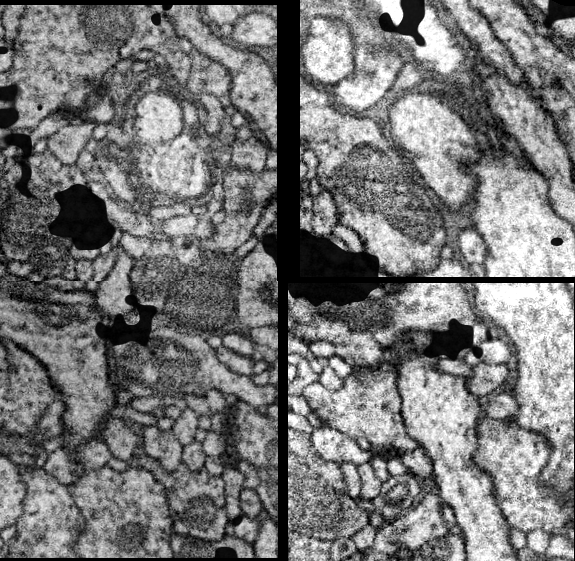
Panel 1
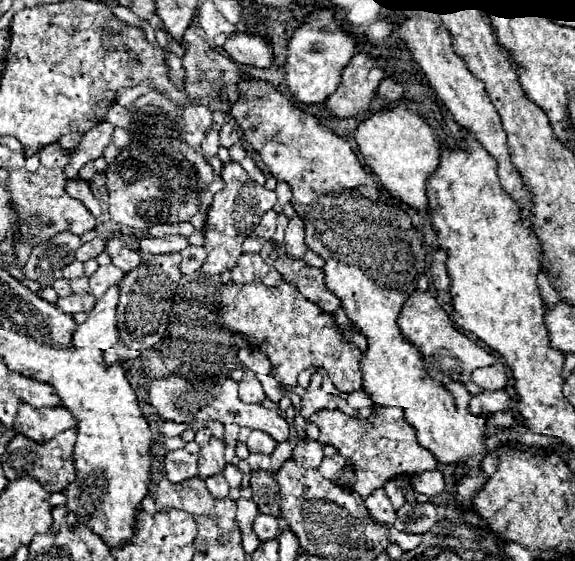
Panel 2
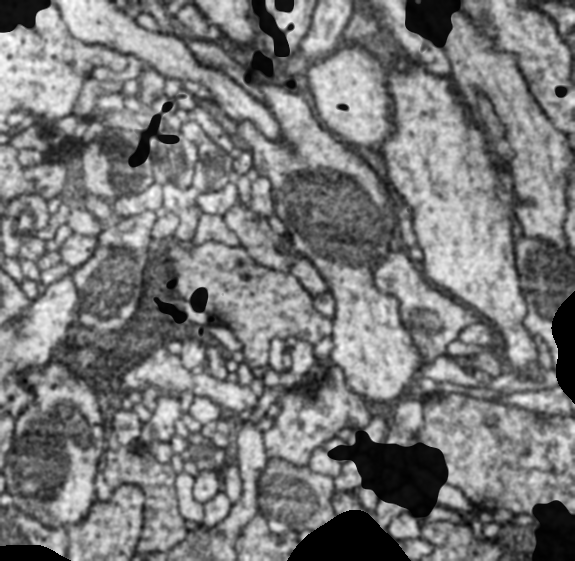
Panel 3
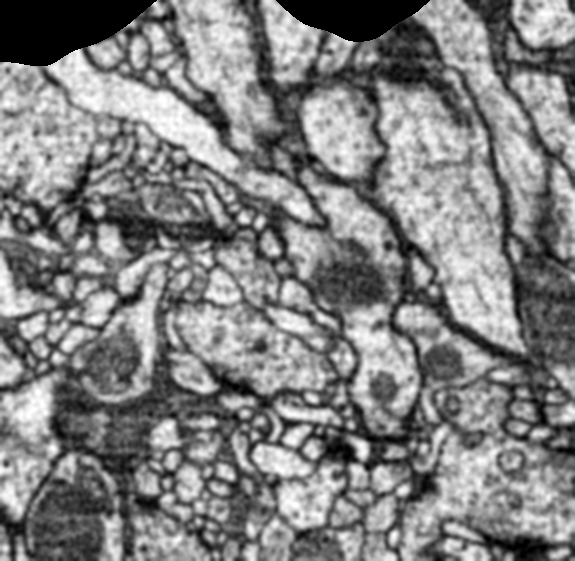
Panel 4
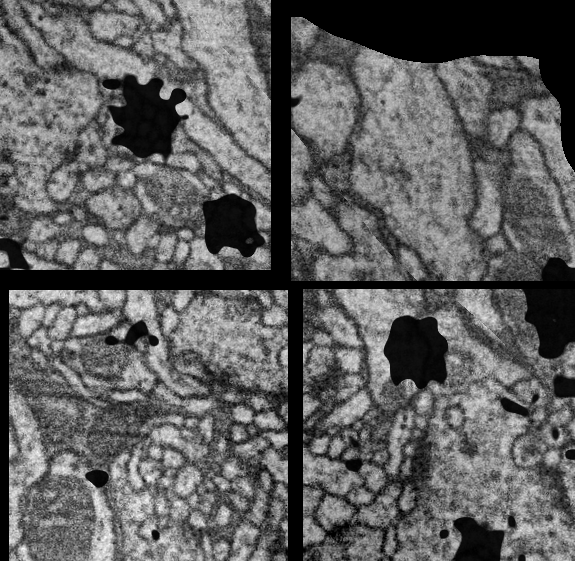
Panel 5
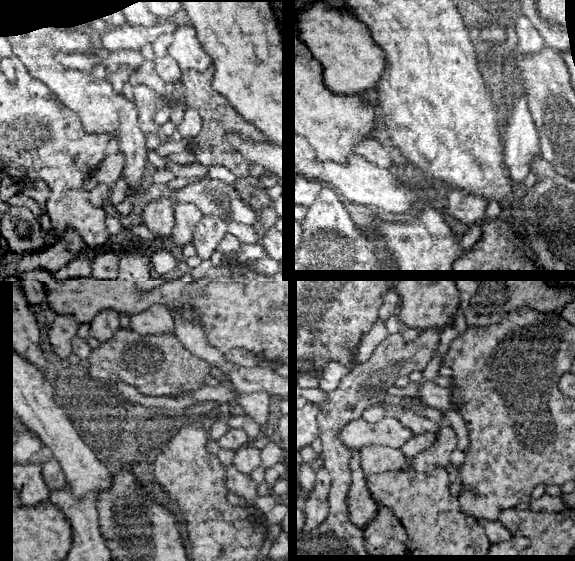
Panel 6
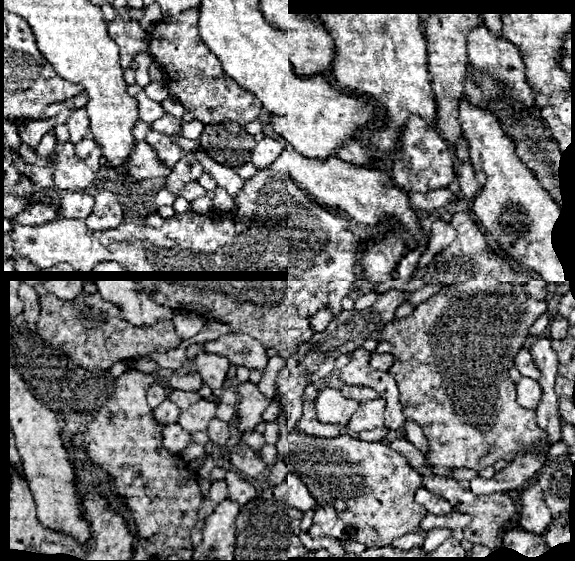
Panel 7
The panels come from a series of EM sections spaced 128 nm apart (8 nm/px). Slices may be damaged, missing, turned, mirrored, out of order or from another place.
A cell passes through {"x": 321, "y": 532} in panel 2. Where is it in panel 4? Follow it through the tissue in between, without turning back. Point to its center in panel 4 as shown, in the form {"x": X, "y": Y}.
{"x": 327, "y": 560}

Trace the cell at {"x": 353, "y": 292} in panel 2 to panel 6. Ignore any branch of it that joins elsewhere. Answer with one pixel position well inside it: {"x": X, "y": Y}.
{"x": 424, "y": 251}

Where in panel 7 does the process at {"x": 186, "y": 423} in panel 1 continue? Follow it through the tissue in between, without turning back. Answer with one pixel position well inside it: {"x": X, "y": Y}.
{"x": 196, "y": 418}

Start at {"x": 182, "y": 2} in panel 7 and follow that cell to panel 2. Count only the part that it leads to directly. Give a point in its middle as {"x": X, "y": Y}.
{"x": 246, "y": 49}

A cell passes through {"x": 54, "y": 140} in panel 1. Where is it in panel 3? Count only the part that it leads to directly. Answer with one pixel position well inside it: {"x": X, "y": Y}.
{"x": 87, "y": 99}

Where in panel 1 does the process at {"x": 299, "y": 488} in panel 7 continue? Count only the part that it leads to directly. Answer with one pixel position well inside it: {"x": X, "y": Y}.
{"x": 369, "y": 406}

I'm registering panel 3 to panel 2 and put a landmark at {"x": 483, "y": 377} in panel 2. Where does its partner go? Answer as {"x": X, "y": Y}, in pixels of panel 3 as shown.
{"x": 455, "y": 334}

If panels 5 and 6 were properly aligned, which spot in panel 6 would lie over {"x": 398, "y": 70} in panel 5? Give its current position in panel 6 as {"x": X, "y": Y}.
{"x": 419, "y": 17}

